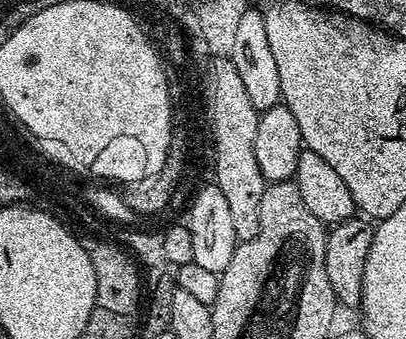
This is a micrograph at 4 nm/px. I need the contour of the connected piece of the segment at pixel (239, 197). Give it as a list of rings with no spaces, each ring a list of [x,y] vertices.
[[[230,57],[210,60],[209,99],[213,103],[215,134],[219,144],[219,180],[214,186],[221,189],[229,204],[233,233],[239,243],[247,243],[261,229],[261,197],[268,182],[257,165],[253,140],[257,137],[257,121],[260,111],[249,101],[245,84],[237,74],[237,65]]]

